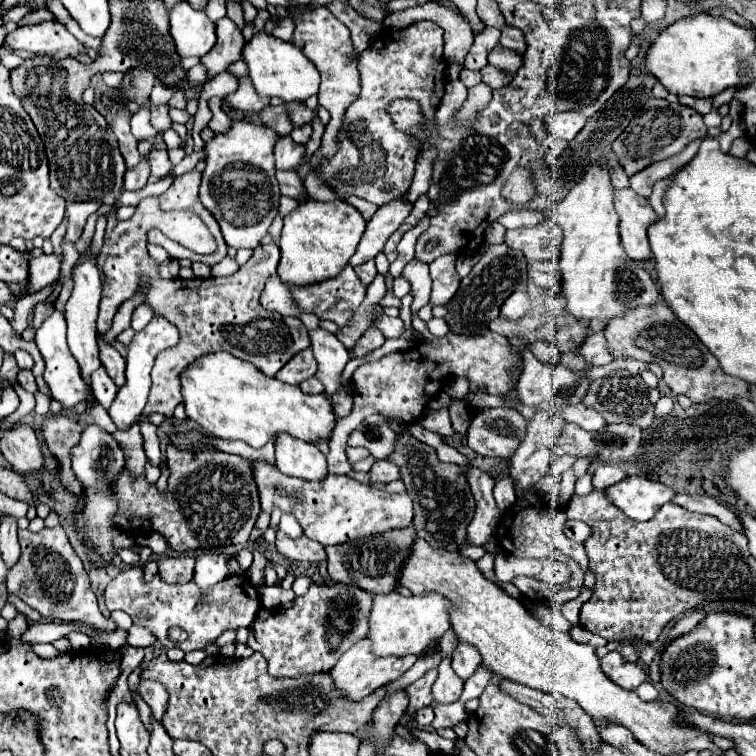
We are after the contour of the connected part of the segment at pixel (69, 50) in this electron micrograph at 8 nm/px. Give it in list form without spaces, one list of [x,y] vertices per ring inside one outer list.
[[[59,21],[27,25],[21,29],[17,27],[13,33],[7,35],[5,47],[21,59],[47,55],[59,61],[63,57],[87,55],[87,47],[83,47]]]

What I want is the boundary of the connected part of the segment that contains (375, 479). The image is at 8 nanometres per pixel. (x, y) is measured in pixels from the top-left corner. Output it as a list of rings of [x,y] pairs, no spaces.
[[[375,461],[371,467],[371,483],[391,483],[401,479],[399,467],[391,461]]]

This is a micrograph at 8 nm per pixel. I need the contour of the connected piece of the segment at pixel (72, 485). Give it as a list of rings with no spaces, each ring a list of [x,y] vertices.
[[[47,415],[47,419],[41,423],[41,435],[49,449],[49,453],[59,463],[59,479],[61,485],[75,495],[77,499],[83,499],[83,485],[79,485],[79,479],[75,477],[71,469],[71,447],[79,443],[79,437],[83,433],[83,425],[67,415]]]

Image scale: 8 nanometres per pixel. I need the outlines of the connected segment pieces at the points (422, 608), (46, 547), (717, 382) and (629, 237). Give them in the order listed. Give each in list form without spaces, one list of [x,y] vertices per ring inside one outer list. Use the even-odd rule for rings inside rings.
[[[389,593],[389,595],[377,595],[373,599],[373,607],[369,613],[369,639],[373,643],[373,651],[377,657],[389,657],[389,655],[417,655],[421,653],[435,637],[441,637],[449,627],[449,613],[451,613],[451,603],[437,595],[437,593],[427,593],[427,595],[401,595],[401,593]]]
[[[61,525],[55,529],[41,529],[39,533],[31,533],[27,529],[19,531],[21,543],[21,559],[7,575],[7,589],[21,597],[29,607],[41,613],[43,619],[49,621],[65,621],[65,623],[87,623],[103,631],[115,631],[117,625],[105,619],[97,607],[97,597],[91,591],[89,575],[67,541],[67,535]]]
[[[657,301],[655,305],[641,305],[631,313],[625,313],[625,317],[611,319],[605,335],[615,359],[627,355],[645,363],[651,361],[661,365],[665,375],[663,381],[673,391],[673,395],[687,395],[693,403],[707,403],[711,399],[729,401],[733,397],[749,395],[749,385],[723,373],[715,355],[711,355],[699,337],[675,317],[665,301]]]
[[[633,189],[615,191],[615,209],[621,217],[619,233],[625,253],[633,261],[649,261],[651,249],[647,241],[647,227],[659,221],[659,215],[653,211],[645,197],[639,197]]]

